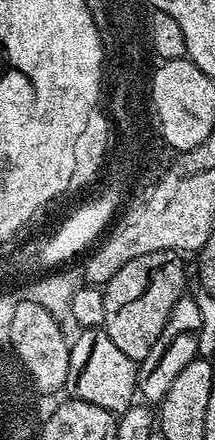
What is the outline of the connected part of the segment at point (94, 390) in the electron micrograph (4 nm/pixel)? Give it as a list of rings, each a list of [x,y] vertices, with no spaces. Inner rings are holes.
[[[104,328],[82,329],[75,345],[69,347],[69,370],[67,371],[68,390],[76,400],[95,403],[95,407],[103,407],[103,411],[111,411],[115,415],[126,413],[137,397],[138,362],[127,359],[115,343],[105,334]]]

